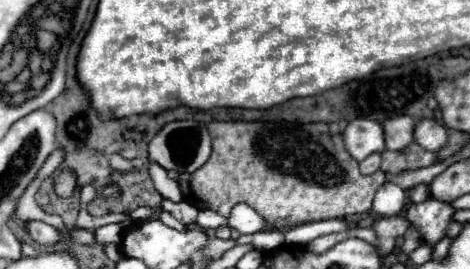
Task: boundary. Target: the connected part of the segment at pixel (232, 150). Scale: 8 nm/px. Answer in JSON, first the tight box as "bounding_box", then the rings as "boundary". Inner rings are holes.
{"bounding_box":[178,120,386,230],"boundary":[[[214,120],[208,124],[212,136],[212,156],[210,160],[192,174],[180,174],[178,186],[188,204],[200,210],[214,210],[222,216],[230,216],[230,210],[244,202],[254,208],[264,220],[266,230],[292,228],[298,224],[314,220],[332,220],[346,218],[354,214],[366,214],[372,208],[376,190],[386,184],[386,174],[382,170],[364,176],[358,170],[358,162],[350,158],[344,150],[342,138],[328,132],[328,124],[284,124],[284,122],[220,122]]]}

